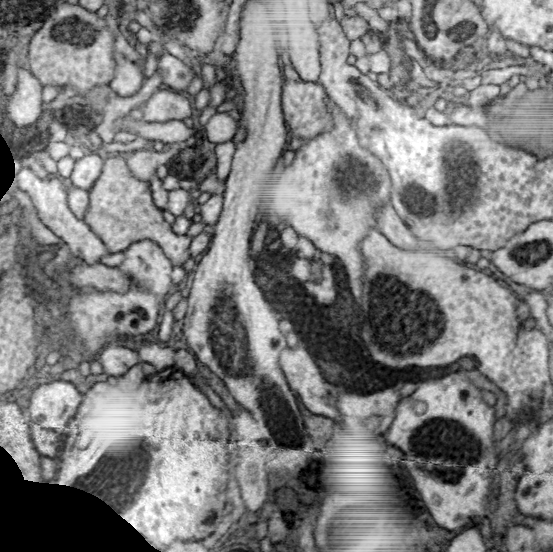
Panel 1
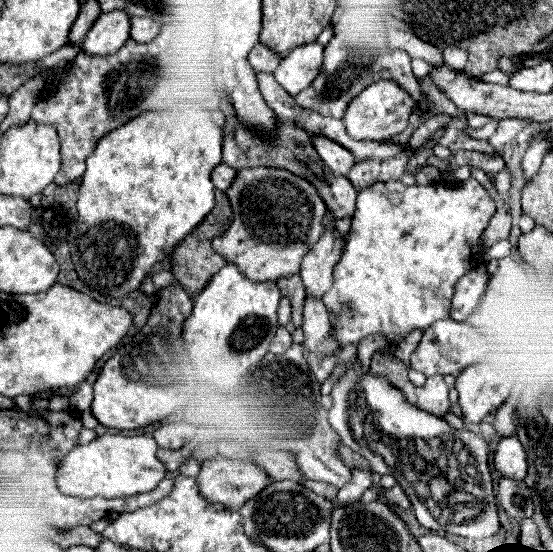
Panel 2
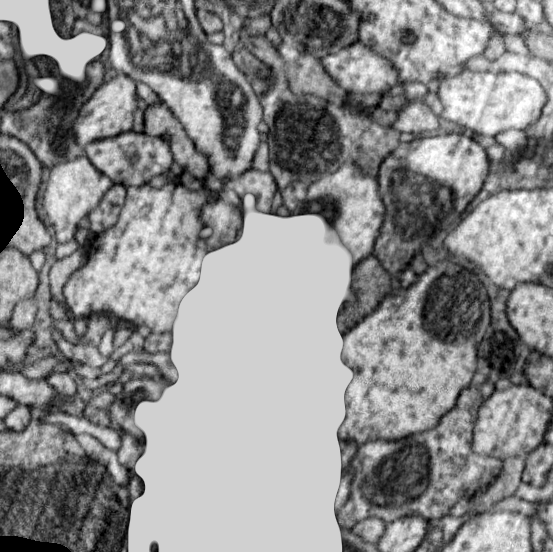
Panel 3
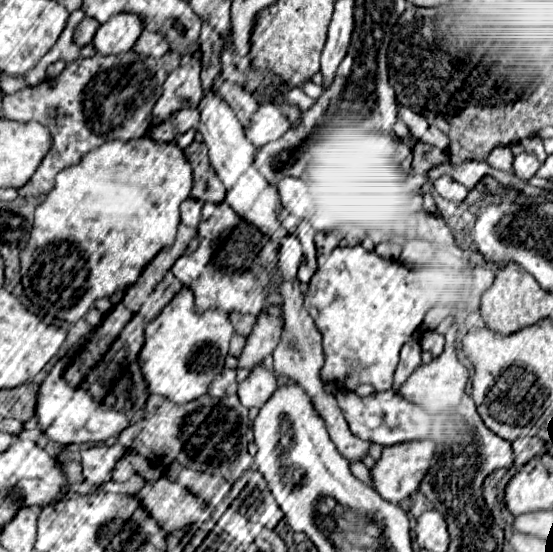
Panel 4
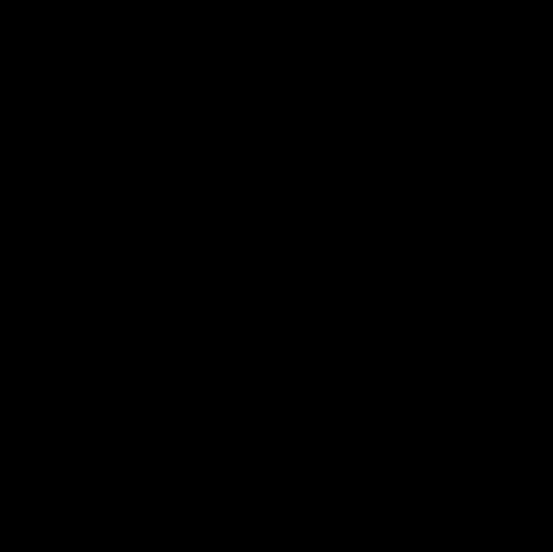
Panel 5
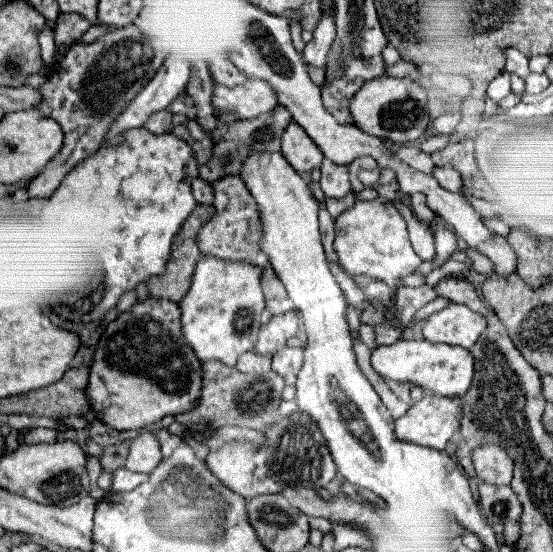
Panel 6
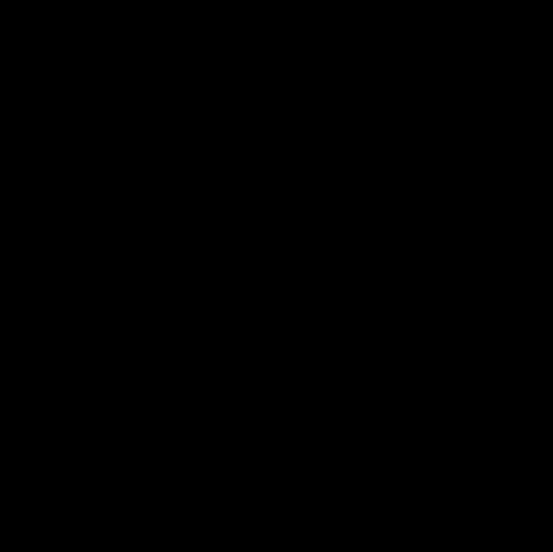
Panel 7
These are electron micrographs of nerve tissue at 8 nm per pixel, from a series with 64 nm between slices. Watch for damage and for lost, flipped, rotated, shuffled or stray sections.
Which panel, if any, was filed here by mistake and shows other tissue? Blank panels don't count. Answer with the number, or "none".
1

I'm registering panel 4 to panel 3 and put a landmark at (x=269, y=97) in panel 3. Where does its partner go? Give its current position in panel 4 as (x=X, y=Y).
(x=248, y=478)

